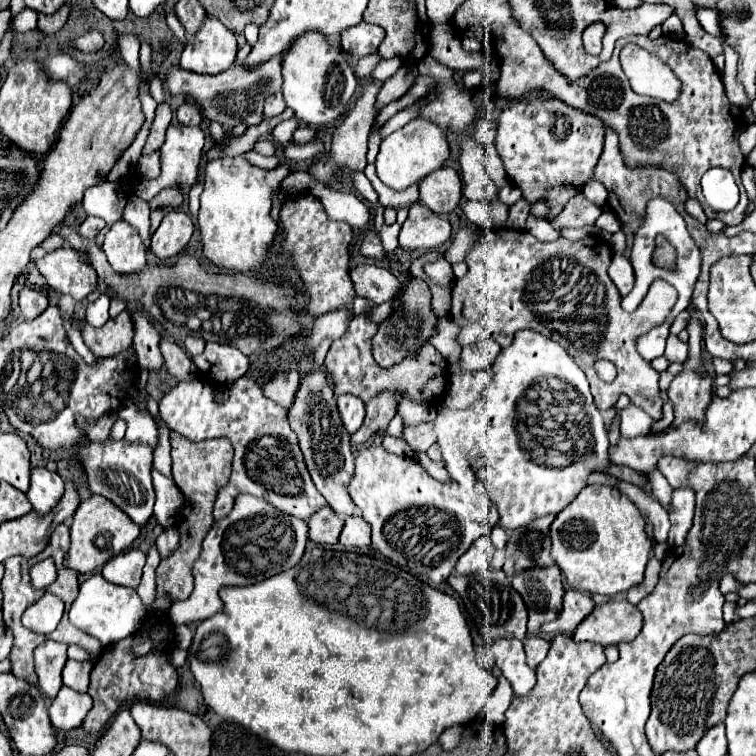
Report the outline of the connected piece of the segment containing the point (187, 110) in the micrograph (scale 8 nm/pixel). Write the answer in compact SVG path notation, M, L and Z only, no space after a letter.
M185 102L185 104L179 106L177 116L179 116L179 120L181 120L183 126L197 126L197 124L201 124L201 120L203 120L199 106L189 104L189 102Z

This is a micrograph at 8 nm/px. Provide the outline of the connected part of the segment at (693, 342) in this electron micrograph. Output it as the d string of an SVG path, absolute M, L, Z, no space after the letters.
M691 316L689 324L687 324L687 332L689 332L689 358L683 362L683 370L673 378L671 386L669 386L669 400L673 404L673 412L675 412L675 420L671 422L669 428L675 428L677 424L683 424L687 420L693 422L705 422L705 408L711 404L711 396L713 396L713 378L711 376L703 376L699 370L703 368L703 358L701 358L701 340L703 340L703 328L701 322Z

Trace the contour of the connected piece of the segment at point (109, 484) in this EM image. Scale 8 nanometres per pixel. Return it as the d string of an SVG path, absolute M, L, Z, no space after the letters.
M91 442L81 450L81 462L87 474L87 484L93 494L101 494L117 504L137 526L149 522L155 504L155 488L151 480L153 450L147 444L119 442Z

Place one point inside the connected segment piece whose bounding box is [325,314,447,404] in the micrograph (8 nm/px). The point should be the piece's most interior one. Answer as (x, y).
(350, 365)

